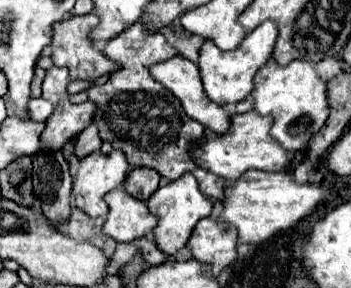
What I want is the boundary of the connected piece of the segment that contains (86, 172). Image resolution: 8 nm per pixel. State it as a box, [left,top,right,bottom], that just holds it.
[74,150,130,216]

